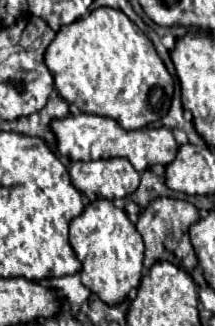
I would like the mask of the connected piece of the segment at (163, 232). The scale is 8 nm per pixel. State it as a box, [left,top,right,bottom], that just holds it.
[137,197,199,273]

